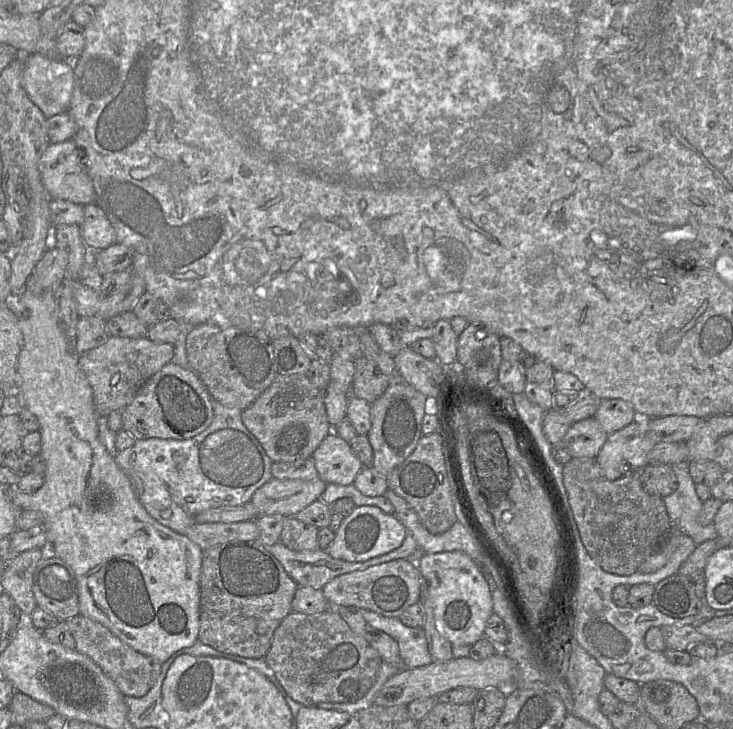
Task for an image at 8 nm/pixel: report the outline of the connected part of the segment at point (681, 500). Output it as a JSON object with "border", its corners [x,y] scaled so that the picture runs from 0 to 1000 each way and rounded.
{"border":[[[939,634],[915,639],[922,650],[925,668],[921,675],[905,683],[915,726],[937,734],[951,749],[965,741],[978,739],[973,717],[955,720],[952,716],[959,689],[951,680]]]}

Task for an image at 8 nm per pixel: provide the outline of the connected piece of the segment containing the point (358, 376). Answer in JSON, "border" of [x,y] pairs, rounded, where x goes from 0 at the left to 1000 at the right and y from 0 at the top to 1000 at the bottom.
{"border":[[[495,487],[484,495],[479,545],[497,547],[506,554],[525,538],[532,519],[523,513],[510,497]]]}

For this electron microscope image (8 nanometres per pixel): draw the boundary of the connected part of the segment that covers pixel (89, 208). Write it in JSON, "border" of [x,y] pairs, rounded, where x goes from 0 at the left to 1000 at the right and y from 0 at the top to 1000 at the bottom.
{"border":[[[130,280],[113,281],[115,302],[109,309],[113,332],[126,343],[141,343],[158,332],[158,320],[145,295]]]}

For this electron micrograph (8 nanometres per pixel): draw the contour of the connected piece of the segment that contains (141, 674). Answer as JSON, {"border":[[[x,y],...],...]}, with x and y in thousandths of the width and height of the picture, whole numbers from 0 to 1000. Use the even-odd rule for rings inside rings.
{"border":[[[111,842],[90,850],[89,855],[102,878],[102,890],[126,904],[169,955],[195,956],[209,942],[220,923],[221,909],[216,905],[184,893],[147,861]]]}

